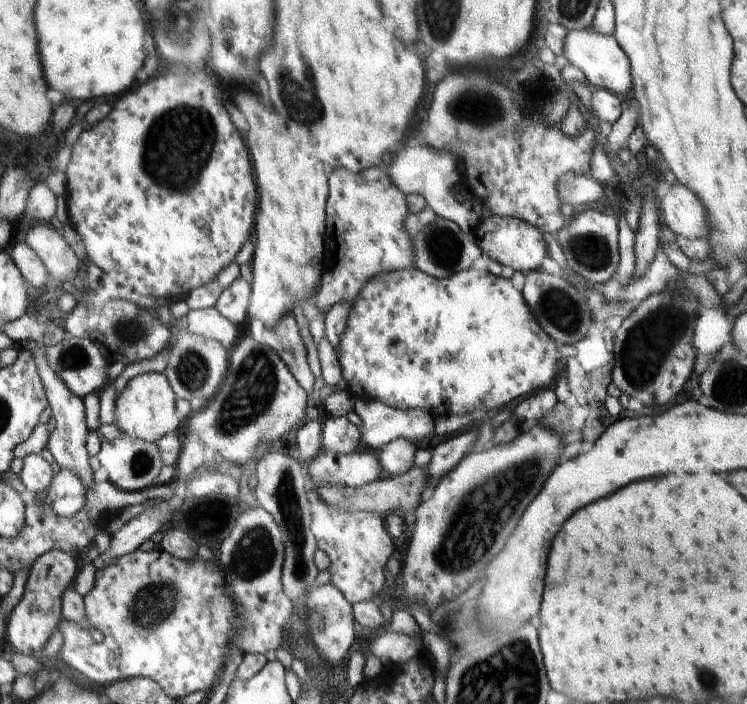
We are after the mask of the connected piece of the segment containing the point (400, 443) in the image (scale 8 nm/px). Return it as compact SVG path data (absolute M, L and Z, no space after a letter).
M397 438L390 444L383 446L377 457L382 464L382 470L386 476L398 476L408 472L417 451L416 443Z

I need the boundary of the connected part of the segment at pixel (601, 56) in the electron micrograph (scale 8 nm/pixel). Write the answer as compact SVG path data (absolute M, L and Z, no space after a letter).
M591 28L584 30L568 30L562 56L586 76L592 88L608 89L614 94L626 94L632 88L632 70L628 56L618 46L616 38L610 34L598 34Z

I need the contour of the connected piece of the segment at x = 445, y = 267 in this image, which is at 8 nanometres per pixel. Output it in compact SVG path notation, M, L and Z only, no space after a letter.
M436 215L436 220L430 226L424 226L418 234L409 236L414 246L414 268L426 272L434 278L450 278L456 272L468 270L483 252L476 246L472 234L462 232L460 227L450 220Z

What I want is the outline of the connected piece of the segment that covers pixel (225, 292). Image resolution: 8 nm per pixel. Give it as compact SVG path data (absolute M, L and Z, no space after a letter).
M238 276L228 288L222 290L215 304L216 310L238 327L241 322L249 320L247 308L250 292L248 282L242 276Z

